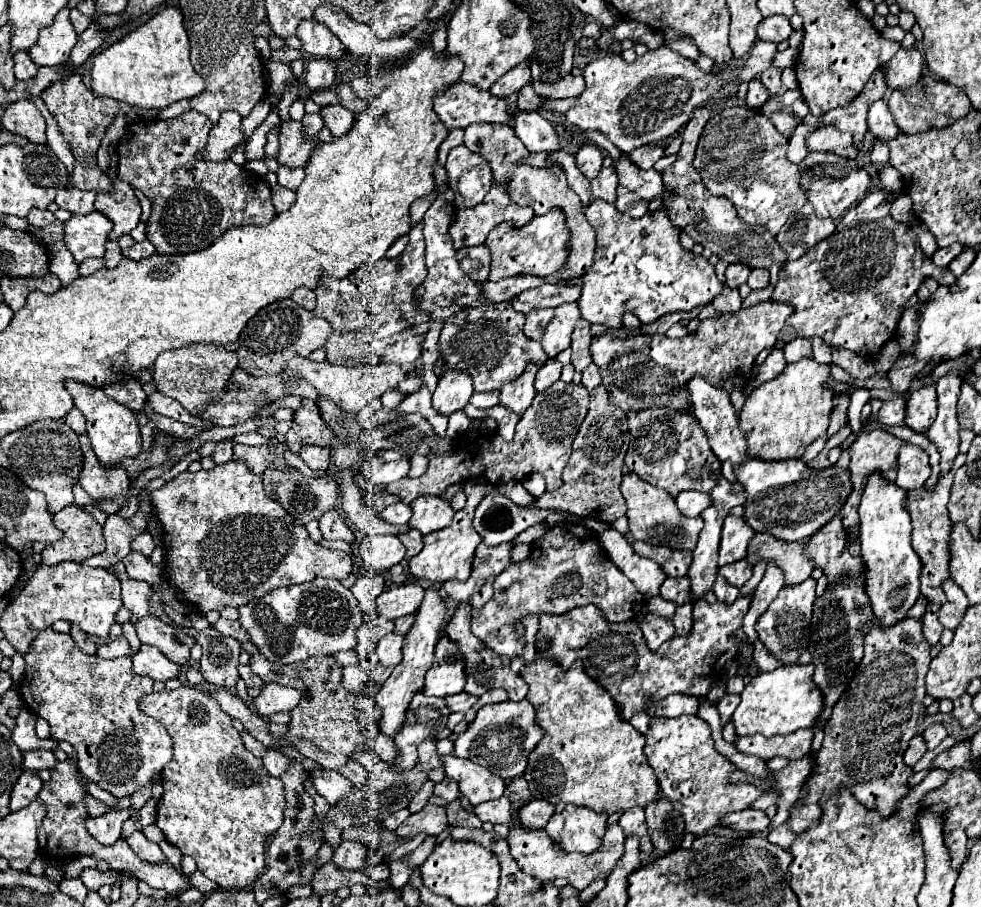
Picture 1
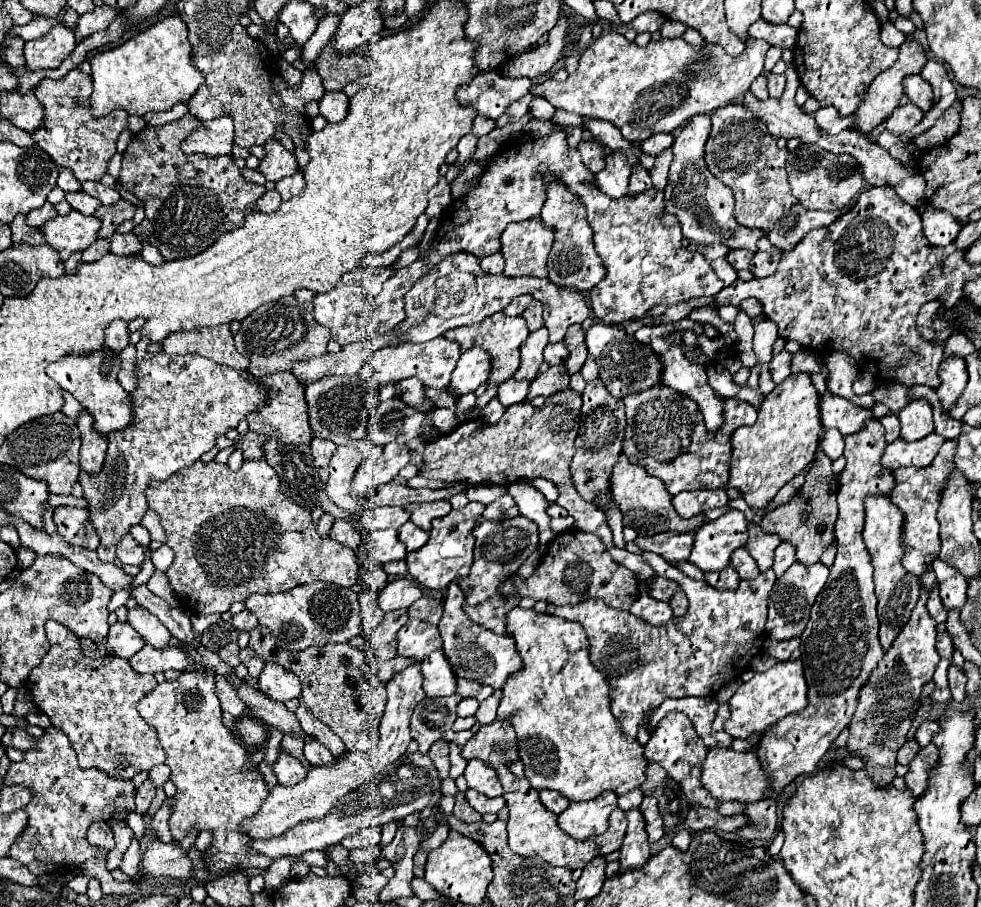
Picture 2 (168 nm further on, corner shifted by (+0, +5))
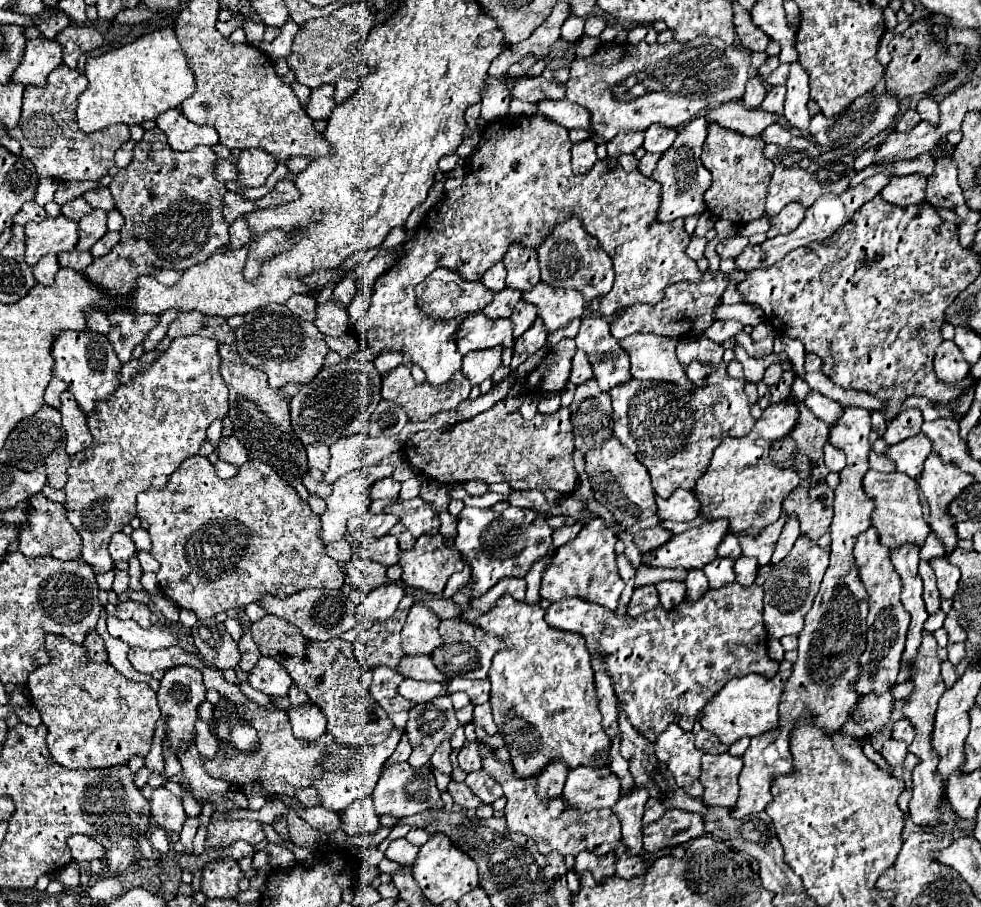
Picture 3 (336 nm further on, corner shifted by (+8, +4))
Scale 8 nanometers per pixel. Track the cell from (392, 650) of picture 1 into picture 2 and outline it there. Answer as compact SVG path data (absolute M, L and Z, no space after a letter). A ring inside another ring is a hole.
M413 619L397 631L397 653L403 657L423 659L441 647L439 629L431 623Z

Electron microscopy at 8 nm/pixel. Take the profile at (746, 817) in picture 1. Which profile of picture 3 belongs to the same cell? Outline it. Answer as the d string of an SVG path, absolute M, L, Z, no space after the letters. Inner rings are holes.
M667 810L663 818L643 828L643 846L647 852L675 848L703 836L703 818L685 810Z

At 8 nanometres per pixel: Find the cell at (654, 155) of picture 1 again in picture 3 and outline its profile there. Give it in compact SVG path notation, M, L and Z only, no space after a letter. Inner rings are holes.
M653 124L645 132L645 144L643 144L643 148L647 152L659 152L659 154L663 154L665 150L669 150L669 146L675 140L675 136L677 136L677 128L667 128L667 126L661 126L661 124Z

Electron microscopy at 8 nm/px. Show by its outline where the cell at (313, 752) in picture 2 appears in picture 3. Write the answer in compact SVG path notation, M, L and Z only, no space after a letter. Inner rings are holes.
M305 704L299 708L289 708L289 718L291 718L291 726L293 726L293 734L295 738L301 740L317 740L319 736L325 734L325 714L321 714L321 710L317 710L317 706L313 704Z

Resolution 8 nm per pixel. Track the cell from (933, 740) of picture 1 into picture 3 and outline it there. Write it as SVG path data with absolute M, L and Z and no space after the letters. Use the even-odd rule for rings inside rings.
M901 718L893 724L893 738L895 740L903 740L903 742L911 744L913 736L915 736L915 728L911 726L911 722L907 718Z

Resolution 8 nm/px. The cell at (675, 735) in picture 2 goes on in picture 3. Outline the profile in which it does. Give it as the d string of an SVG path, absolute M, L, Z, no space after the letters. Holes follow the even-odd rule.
M671 722L667 730L657 738L655 754L661 762L667 764L667 768L675 776L677 786L681 786L693 798L701 798L703 786L699 782L699 776L703 752L695 748L693 740L693 732L685 732L677 722Z

